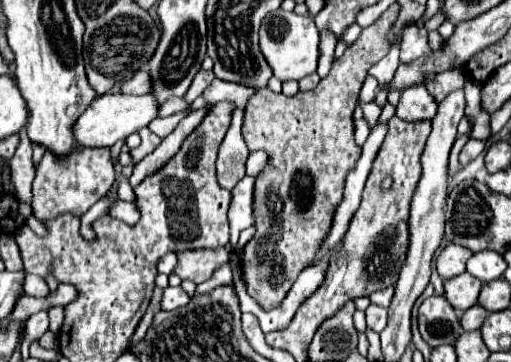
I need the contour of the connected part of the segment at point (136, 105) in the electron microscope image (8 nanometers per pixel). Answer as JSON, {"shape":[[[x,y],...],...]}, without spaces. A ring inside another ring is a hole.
{"shape":[[[108,93],[96,97],[88,109],[78,117],[72,127],[74,139],[82,147],[112,147],[118,139],[126,139],[128,135],[136,133],[138,129],[146,127],[158,113],[158,105],[152,95],[122,95],[122,93]]]}

